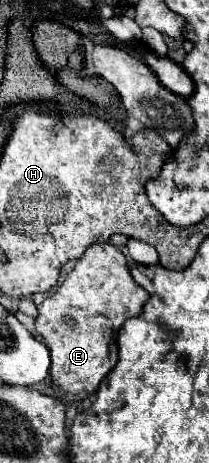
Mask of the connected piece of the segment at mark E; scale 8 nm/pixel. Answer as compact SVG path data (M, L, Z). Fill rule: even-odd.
M98 243L84 251L62 281L32 299L38 307L36 331L52 355L50 375L54 385L64 393L90 395L118 361L118 329L124 321L142 313L150 295L130 277L122 251L110 243Z

